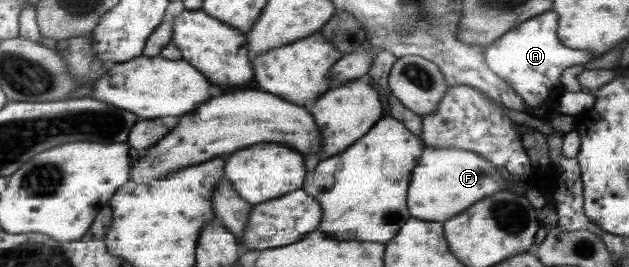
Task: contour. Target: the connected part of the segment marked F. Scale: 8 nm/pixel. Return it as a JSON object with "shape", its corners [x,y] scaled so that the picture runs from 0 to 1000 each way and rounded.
{"shape":[[[676,554],[660,633],[657,633],[655,689],[649,712],[649,787],[657,794],[655,816],[666,824],[704,835],[707,824],[719,820],[720,809],[733,801],[736,787],[744,787],[752,764],[763,757],[765,745],[777,742],[781,730],[804,712],[808,689],[803,670],[787,644],[787,629],[777,614],[760,573],[741,566],[728,554]]]}

